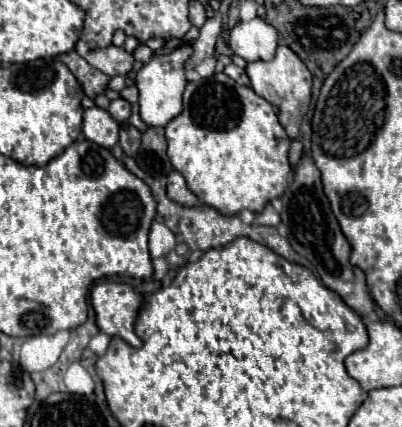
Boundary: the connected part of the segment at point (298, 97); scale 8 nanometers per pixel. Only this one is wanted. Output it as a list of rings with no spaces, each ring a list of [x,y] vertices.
[[[278,45],[278,51],[272,61],[258,61],[258,63],[246,63],[246,73],[250,77],[250,87],[256,95],[264,97],[270,105],[274,105],[280,123],[286,127],[290,137],[298,135],[298,125],[302,115],[308,111],[310,105],[310,93],[312,93],[312,75],[308,67],[294,55],[294,51],[286,45]]]

